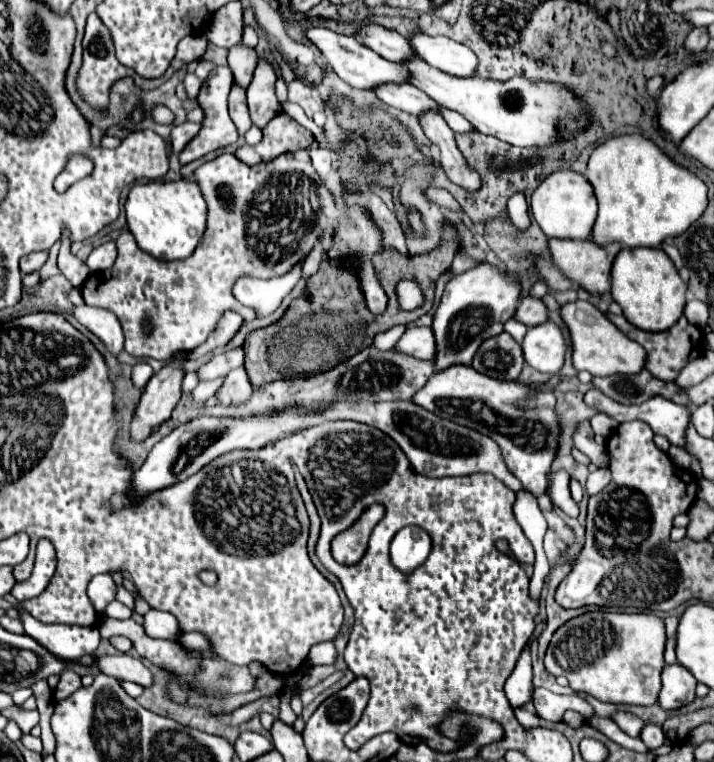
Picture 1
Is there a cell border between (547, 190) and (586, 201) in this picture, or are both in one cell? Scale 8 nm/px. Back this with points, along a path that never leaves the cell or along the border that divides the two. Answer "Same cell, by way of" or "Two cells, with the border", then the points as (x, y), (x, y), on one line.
Same cell, by way of (566, 205)

